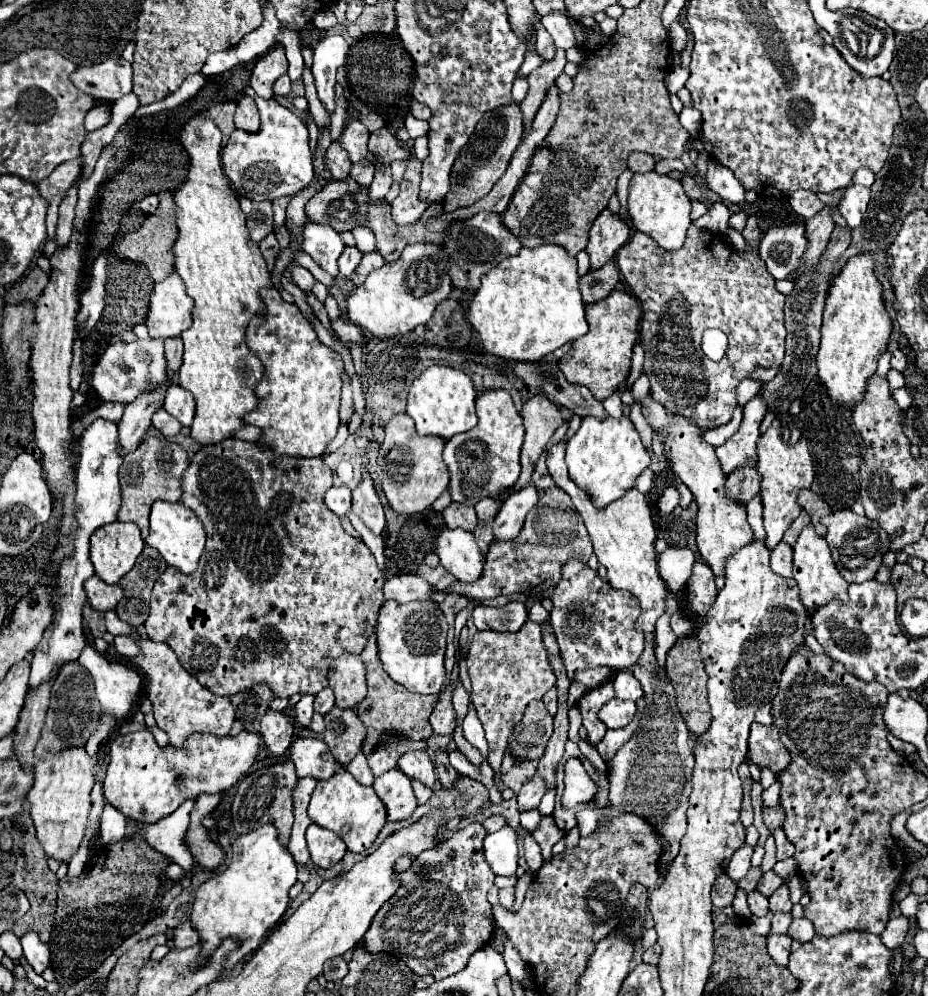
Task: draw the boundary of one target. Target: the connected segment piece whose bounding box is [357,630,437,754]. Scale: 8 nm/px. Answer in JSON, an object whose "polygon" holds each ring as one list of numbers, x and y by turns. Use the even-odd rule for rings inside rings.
{"polygon":[[373,630,373,636,367,640,367,646,361,652,363,662,367,664,367,696,365,700,357,706,359,718,367,726,367,738,363,742,363,754,367,754,381,738,385,730,395,730,401,732,403,736,411,740,427,740,433,734,433,728,429,724,429,714,433,710,433,704,437,702,437,696,423,696,409,692,405,686,399,686,385,670,383,664,379,662,379,650,377,650,377,630]]}

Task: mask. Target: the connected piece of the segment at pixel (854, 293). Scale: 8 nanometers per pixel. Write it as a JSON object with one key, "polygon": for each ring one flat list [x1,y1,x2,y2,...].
{"polygon":[[871,254,853,256,831,280,823,312,821,346,817,352,819,378,831,394,833,402,841,402,849,408,861,402,865,382,877,370,877,360,885,352,889,336,891,316,885,308,883,286,875,274,875,260]]}

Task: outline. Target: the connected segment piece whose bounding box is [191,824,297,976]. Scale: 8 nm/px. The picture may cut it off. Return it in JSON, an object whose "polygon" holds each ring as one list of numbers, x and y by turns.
{"polygon":[[265,824,249,834,239,836,233,842,233,860,229,868,211,880,203,882,197,888,197,898,191,912,191,922,201,936,203,952,197,962,191,964,199,966,207,960,207,956,221,944,223,938,237,936,241,938,241,946,227,958,227,966,221,976,229,974,237,962,245,956,255,952,265,934,279,924,281,916,289,906,289,888,297,882,297,862,293,860,291,852,281,844,277,826]]}

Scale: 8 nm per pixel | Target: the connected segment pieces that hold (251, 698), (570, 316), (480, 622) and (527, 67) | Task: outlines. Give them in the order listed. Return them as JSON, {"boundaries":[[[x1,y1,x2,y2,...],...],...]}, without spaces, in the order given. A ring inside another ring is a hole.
{"boundaries":[[[255,684,253,690,247,690,243,694,235,694,229,700,235,706,237,720,243,722,245,730,259,732,259,720,267,712,273,698,275,698,275,694,271,694,269,686]],[[543,244,537,248,521,248,519,254,505,258,497,268,481,278,481,288,477,290,469,306,469,322,479,330,479,340,489,354,507,360,541,360,565,342,573,342,587,334,589,324,585,320,585,304,579,290,577,258,567,254,563,246]],[[509,602,503,608,477,606,473,610,473,622,477,630,517,632,527,620,527,608,523,602]],[[529,48,527,54,525,54,525,62,521,66,521,70,517,72,517,76,529,76,537,66,545,64,545,58,535,50,535,48]]]}

